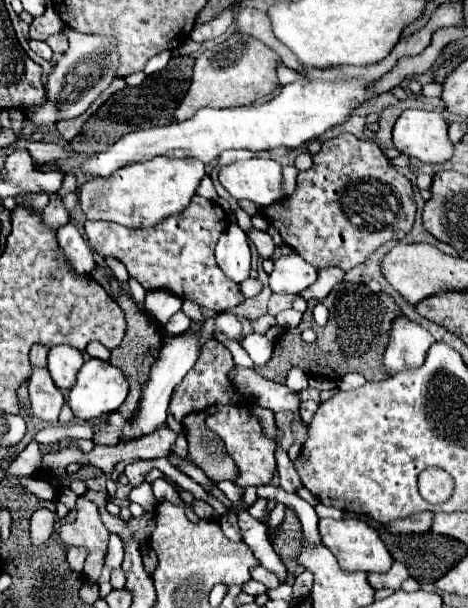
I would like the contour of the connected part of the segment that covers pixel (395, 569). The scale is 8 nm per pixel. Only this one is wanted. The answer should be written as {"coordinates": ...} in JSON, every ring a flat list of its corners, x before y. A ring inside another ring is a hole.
{"coordinates":[[394,562,392,568,388,572,384,572,384,574,368,574,368,582,370,582,370,586,374,590,380,590,380,588,398,590,406,578,408,578,408,570,400,562]]}

